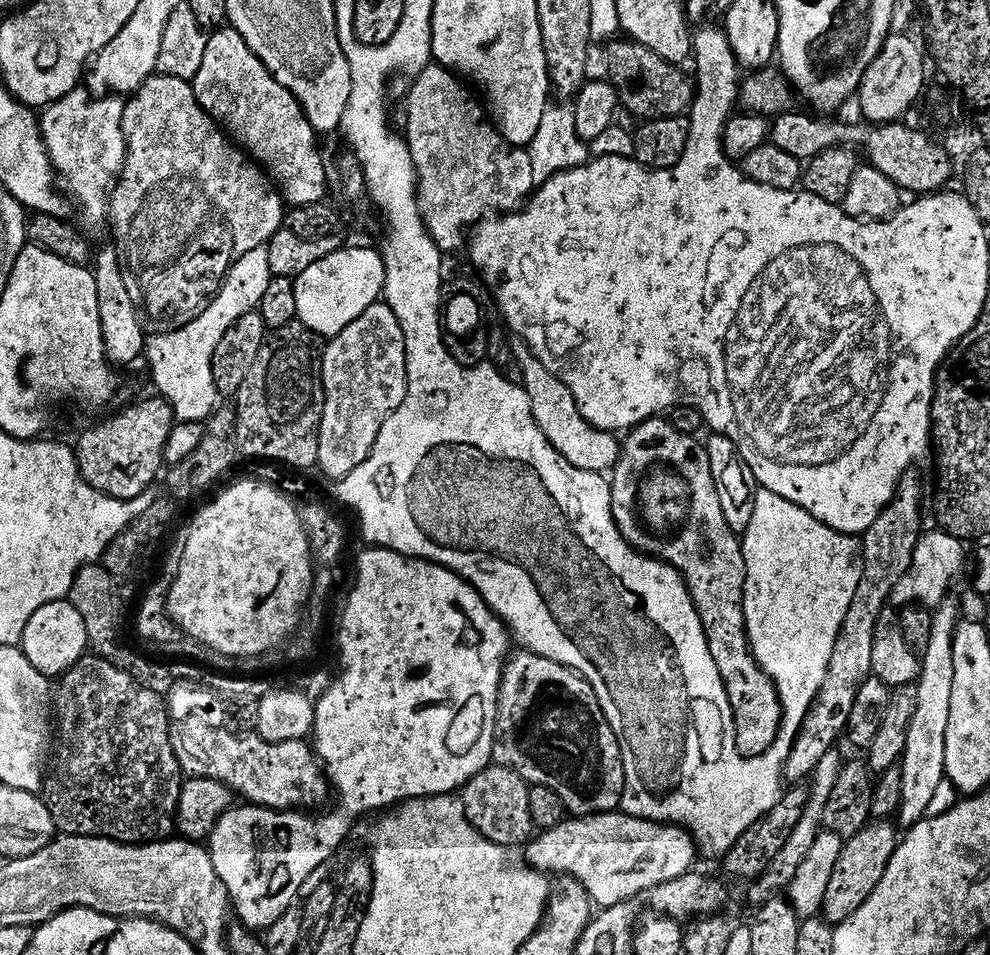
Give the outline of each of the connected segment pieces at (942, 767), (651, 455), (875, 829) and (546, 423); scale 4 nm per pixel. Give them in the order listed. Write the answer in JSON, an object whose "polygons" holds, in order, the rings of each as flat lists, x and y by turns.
{"polygons":[[[945,602,935,609,932,617,930,646,922,654,922,671,916,689,918,702,914,718,910,718,910,730,906,734,906,750,898,765,901,770,902,786,900,808,920,812,936,800,940,783,946,777,946,726,950,726,950,690,954,686,954,654,952,639,962,616,951,602]],[[653,418,645,420,644,423,636,425,627,433,628,441,624,444,624,449,620,452,620,461,616,464,616,469,610,475,610,483,612,486,612,517,616,520,616,529,624,535,625,545,631,546,635,551,649,557,664,561,671,568,676,569,681,576,684,577,684,583,688,585,692,600,696,603,696,609,700,615,700,621,704,627,704,633,708,639,708,649,710,654,714,654,714,666,718,666,718,674,724,683,724,689,728,695,728,701,732,707,732,716,736,720,736,730,742,730,742,722,758,722,760,726,766,720,781,720,784,717,784,711,780,705,778,698,778,690,774,686,774,682,764,671,761,670,760,664,752,654,752,647,748,644,748,632,744,629,744,583,746,582,746,562,744,561,744,550,741,541,738,539,737,533,732,532,722,514,722,506,718,502,718,494,716,493,716,483,712,478,710,470,710,462,708,461,708,453,696,440,691,440,684,432,679,432,672,424,667,424,664,418]],[[888,822,869,823,861,832,843,841,844,849,830,877,822,909,823,919,829,924,845,924,860,909,860,905,866,902,866,898,874,894,878,882,882,882,882,874,886,874,886,866,890,866,898,843,898,832,896,836,890,825]],[[516,342,512,352,516,355,517,366,520,367,521,378,519,379,522,381,522,387,526,390,530,398,530,406,534,410,534,422,540,427,542,434,546,434,550,446,554,446,554,450,558,450,558,454,562,454,566,462,570,462,570,466,578,470,592,468,592,461,590,461,592,435,595,435,598,429,590,422,586,422,586,418,582,418,574,402,574,394,570,394,566,385,549,374,546,366,538,362,538,358,533,356,523,342]]]}

